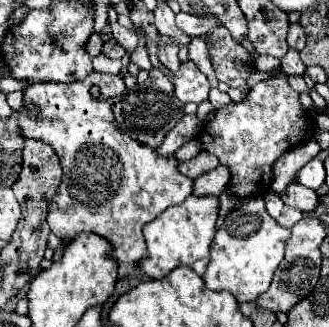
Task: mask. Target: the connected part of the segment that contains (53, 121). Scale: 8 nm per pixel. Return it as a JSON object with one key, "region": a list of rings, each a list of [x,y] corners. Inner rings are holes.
{"region":[[[92,71],[86,79],[74,83],[36,83],[24,91],[24,103],[38,107],[38,119],[24,117],[20,111],[18,125],[22,137],[32,137],[42,143],[48,143],[62,161],[64,177],[58,189],[56,199],[50,201],[48,209],[48,225],[56,237],[74,239],[80,231],[92,231],[106,237],[114,247],[114,259],[118,263],[138,263],[146,253],[146,243],[142,239],[142,227],[156,219],[170,205],[182,203],[192,193],[192,179],[178,173],[178,161],[174,157],[158,159],[154,149],[134,143],[128,135],[122,135],[118,127],[114,127],[114,117],[108,105],[108,99],[122,91],[122,77],[110,73]],[[96,85],[100,89],[100,97],[90,95],[90,87]]]}

